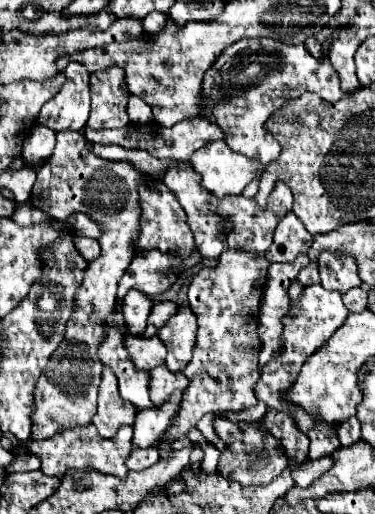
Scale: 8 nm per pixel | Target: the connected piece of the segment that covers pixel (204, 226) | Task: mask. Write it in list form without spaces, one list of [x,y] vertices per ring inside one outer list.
[[[181,161],[179,165],[169,165],[169,171],[165,173],[163,183],[169,187],[171,193],[175,193],[181,207],[185,209],[187,223],[195,237],[195,245],[199,253],[207,259],[219,259],[225,249],[241,249],[241,251],[263,255],[267,247],[271,247],[273,243],[275,225],[293,207],[293,193],[283,181],[279,181],[273,187],[265,207],[259,207],[255,199],[249,199],[243,195],[227,195],[219,199],[201,185],[201,175],[197,175],[187,161]]]

